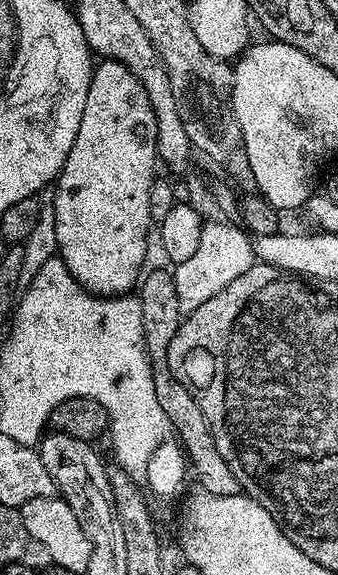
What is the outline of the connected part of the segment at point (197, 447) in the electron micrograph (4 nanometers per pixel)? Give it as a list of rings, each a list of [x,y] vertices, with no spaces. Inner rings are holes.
[[[147,272],[140,281],[140,311],[142,312],[142,326],[146,340],[146,354],[154,372],[154,386],[156,399],[160,399],[160,407],[164,407],[164,415],[168,415],[171,430],[176,434],[177,440],[186,451],[189,468],[198,479],[197,488],[212,497],[237,497],[240,490],[236,475],[232,475],[232,467],[224,463],[224,455],[216,448],[212,439],[212,431],[208,427],[208,419],[204,419],[204,411],[196,403],[193,392],[182,385],[172,375],[168,367],[168,343],[172,343],[172,315],[156,315],[156,287],[152,283],[152,275]]]

